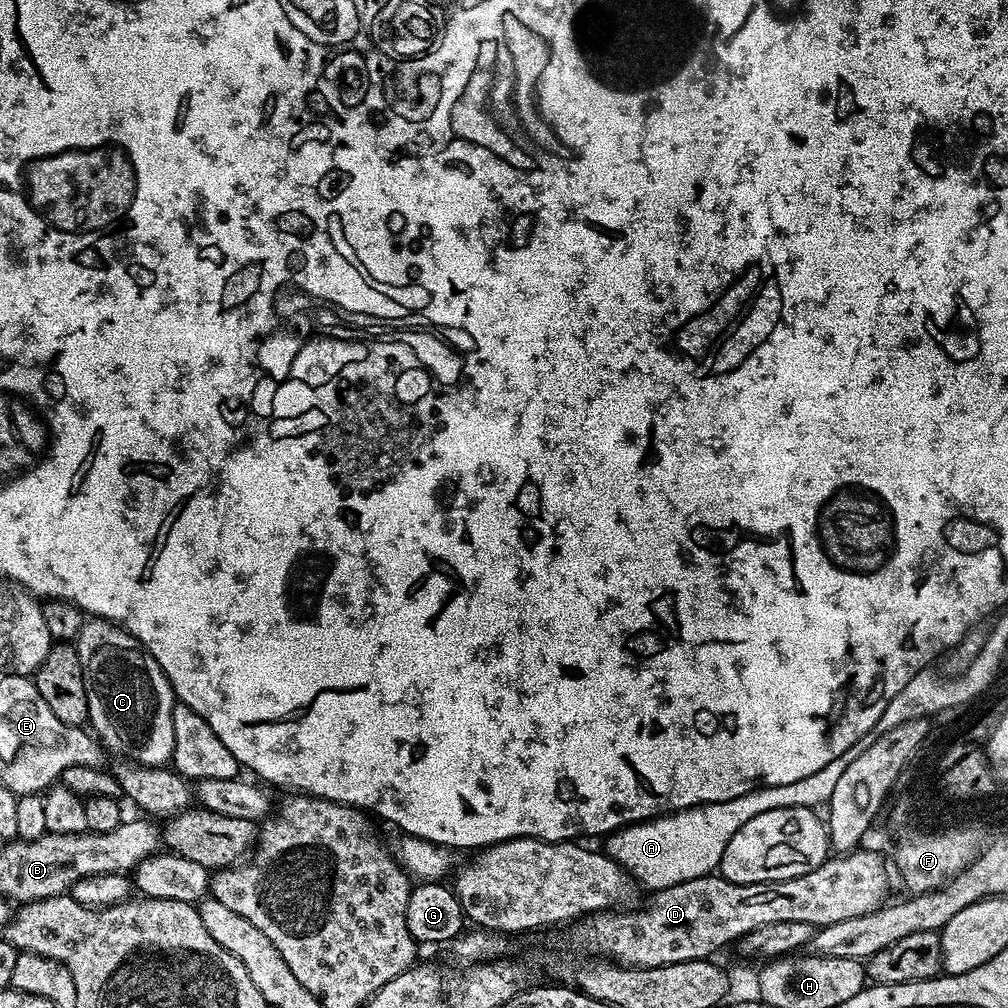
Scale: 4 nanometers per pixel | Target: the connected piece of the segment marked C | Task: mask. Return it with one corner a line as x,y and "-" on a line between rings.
99,618
85,619
82,630
76,635
74,643
76,645
78,658
82,662
82,678
86,682
86,702
88,703
87,723
89,725
92,724
93,729
91,728
91,731
98,737
99,743
103,745
105,749
110,748
112,751
117,752
117,754
120,755
117,757
134,764
145,764
147,768
159,768
167,765
174,754
174,710
172,709
174,693
170,682
166,678
166,674
160,669
155,658
152,657
140,644
140,641
133,638
123,626
114,624
110,620
101,620

